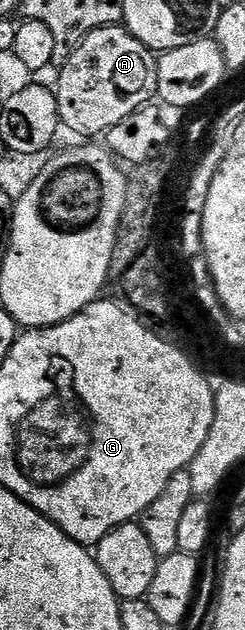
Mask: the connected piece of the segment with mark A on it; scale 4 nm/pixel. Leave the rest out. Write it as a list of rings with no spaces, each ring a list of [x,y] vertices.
[[[123,26],[93,30],[78,46],[71,49],[71,57],[58,71],[59,85],[54,85],[53,91],[57,98],[60,121],[65,126],[70,126],[72,130],[77,130],[77,134],[85,138],[102,137],[110,128],[117,126],[117,122],[129,118],[129,114],[133,114],[138,108],[150,105],[159,90],[156,53],[143,45]]]

